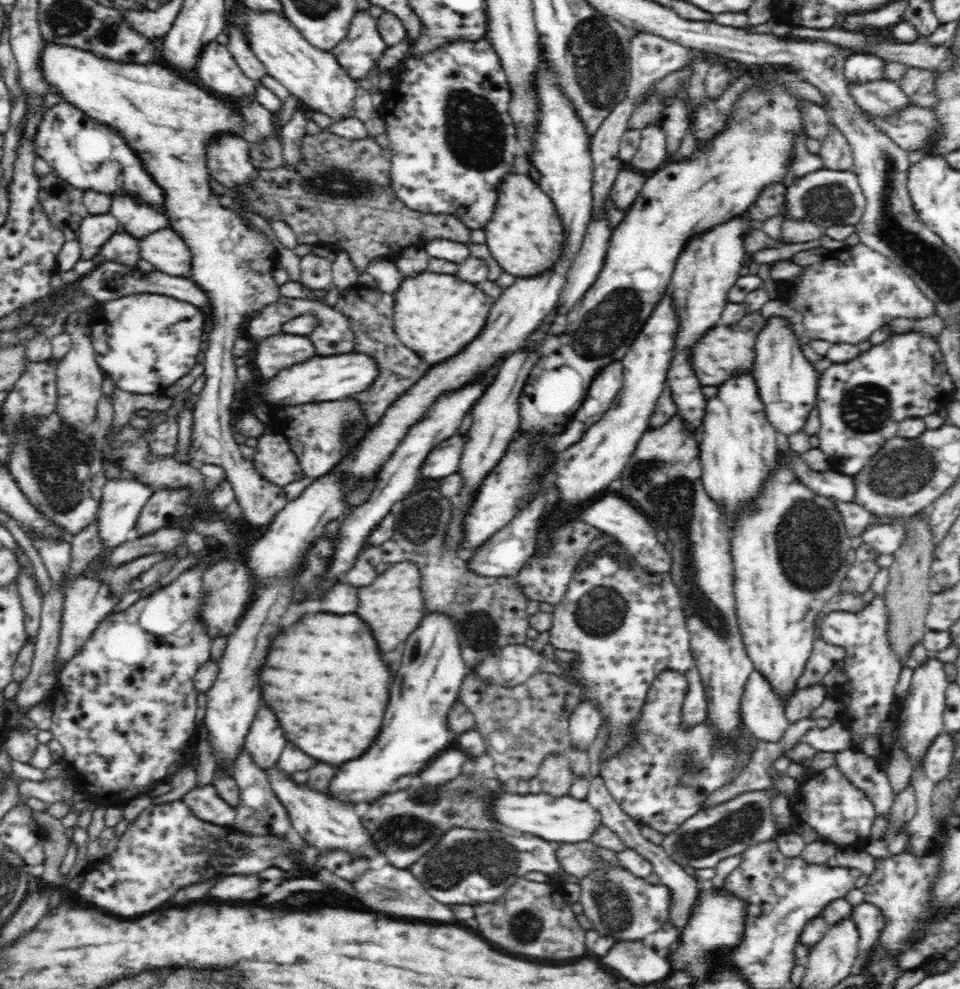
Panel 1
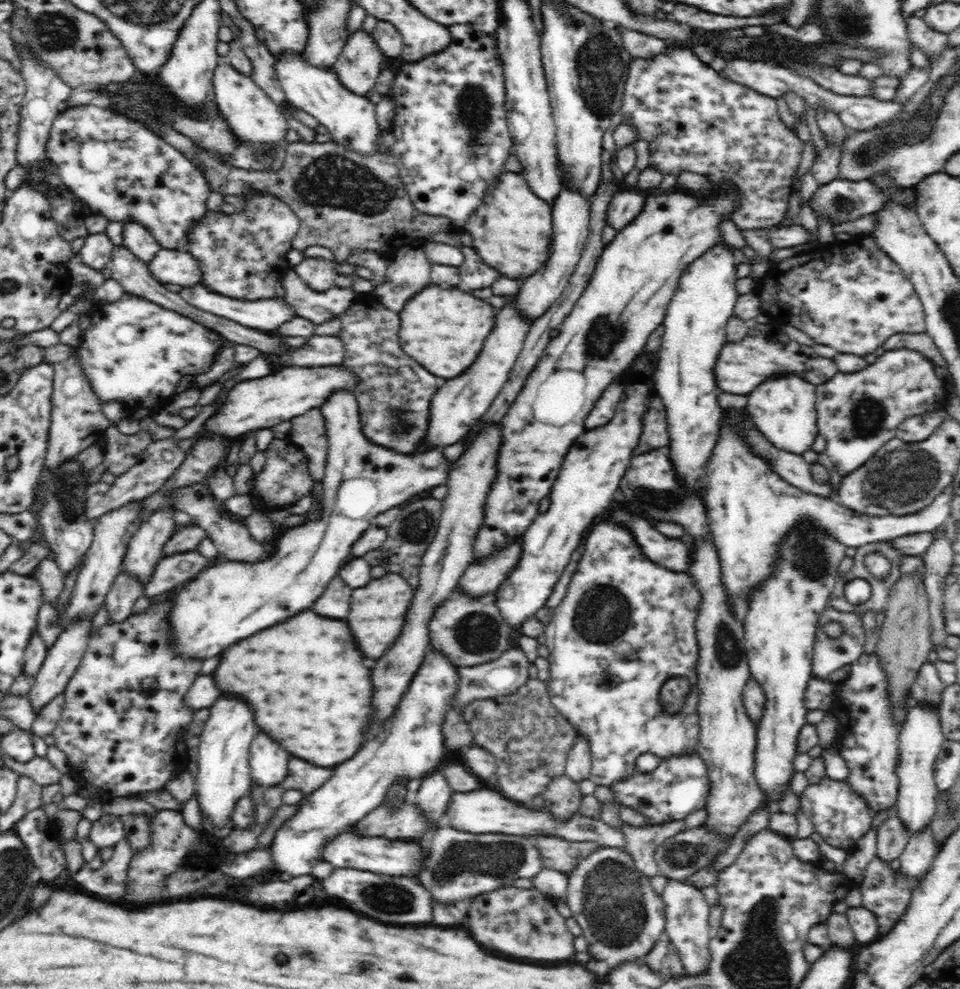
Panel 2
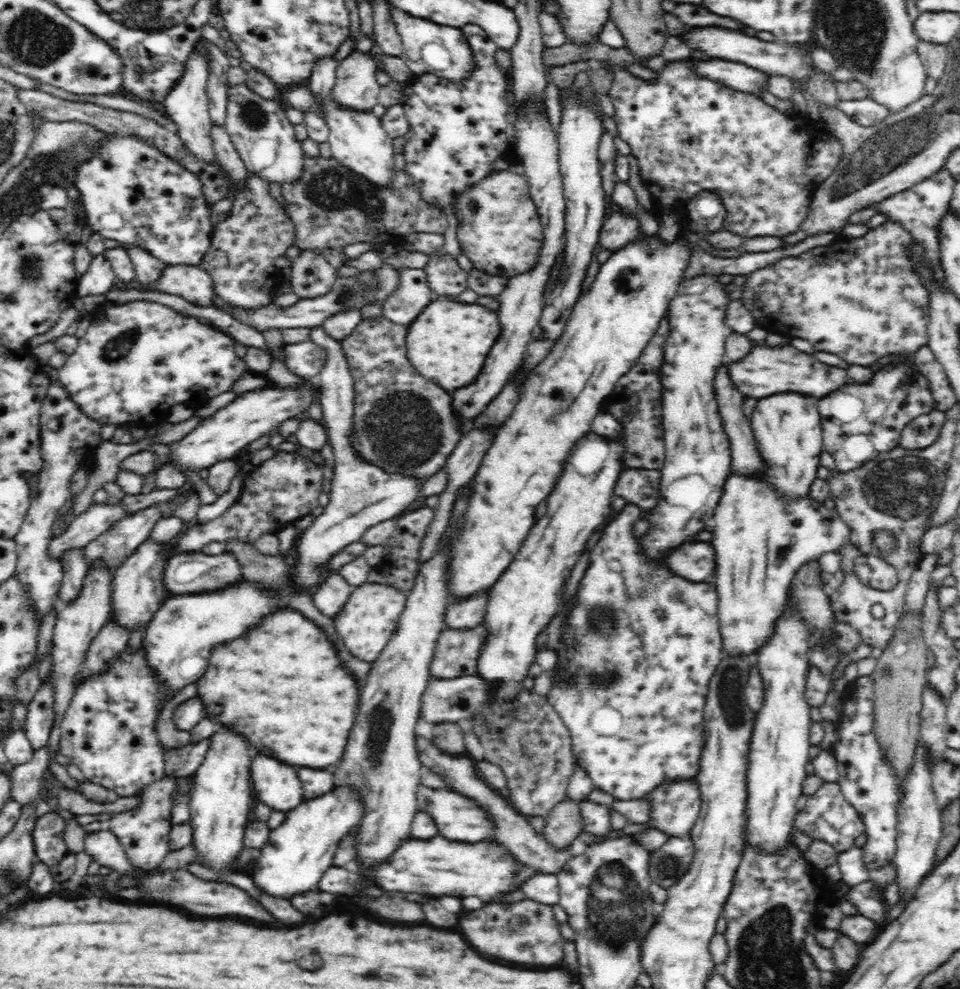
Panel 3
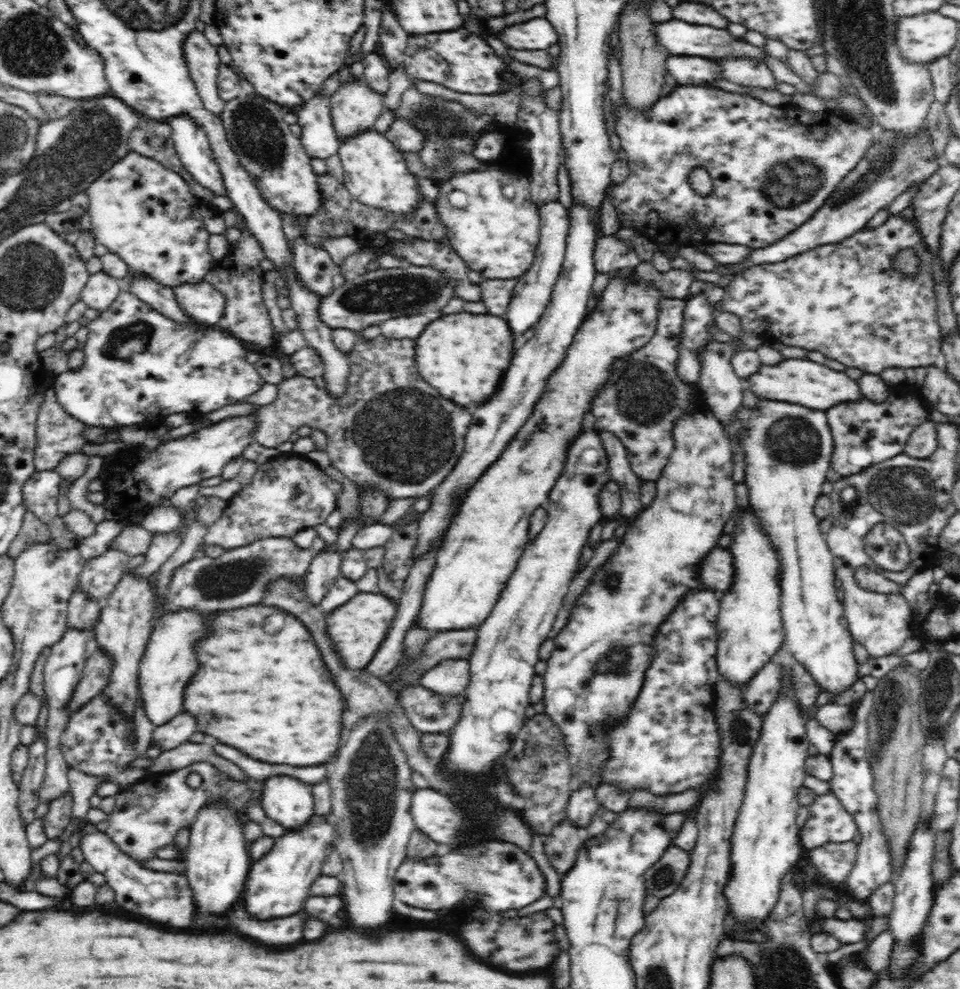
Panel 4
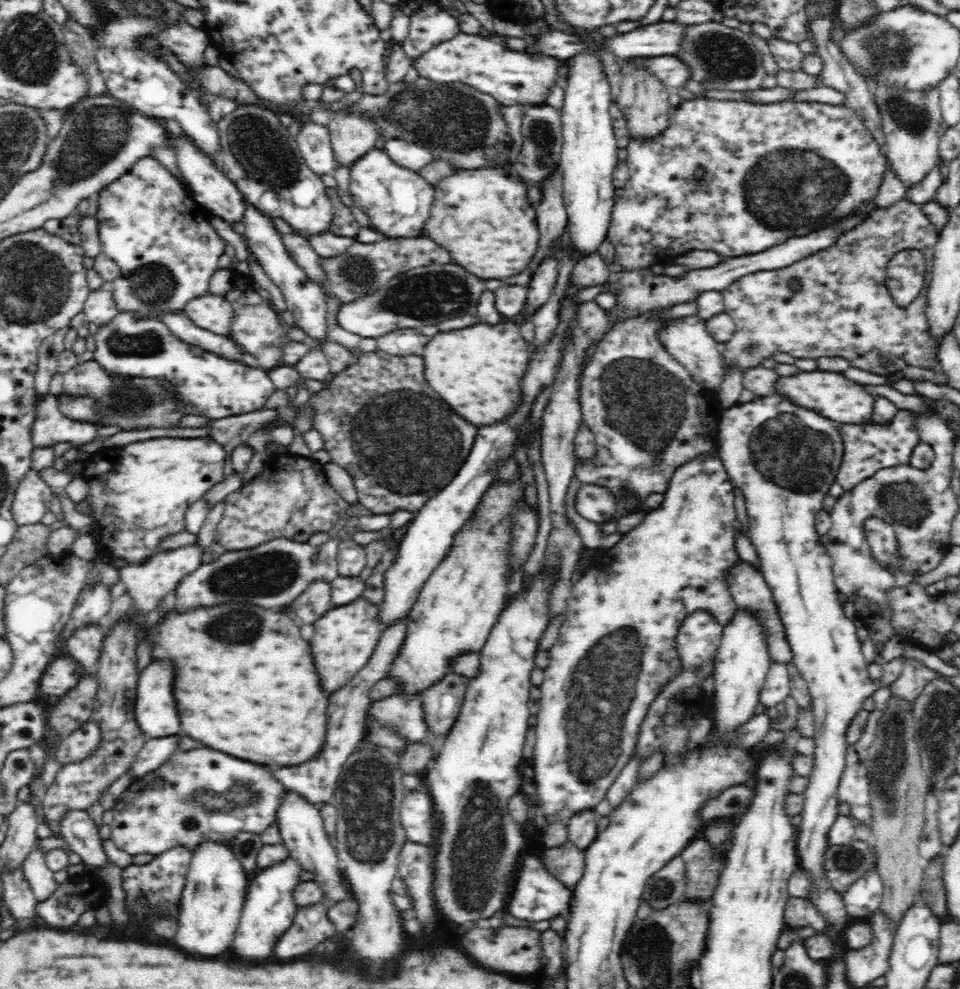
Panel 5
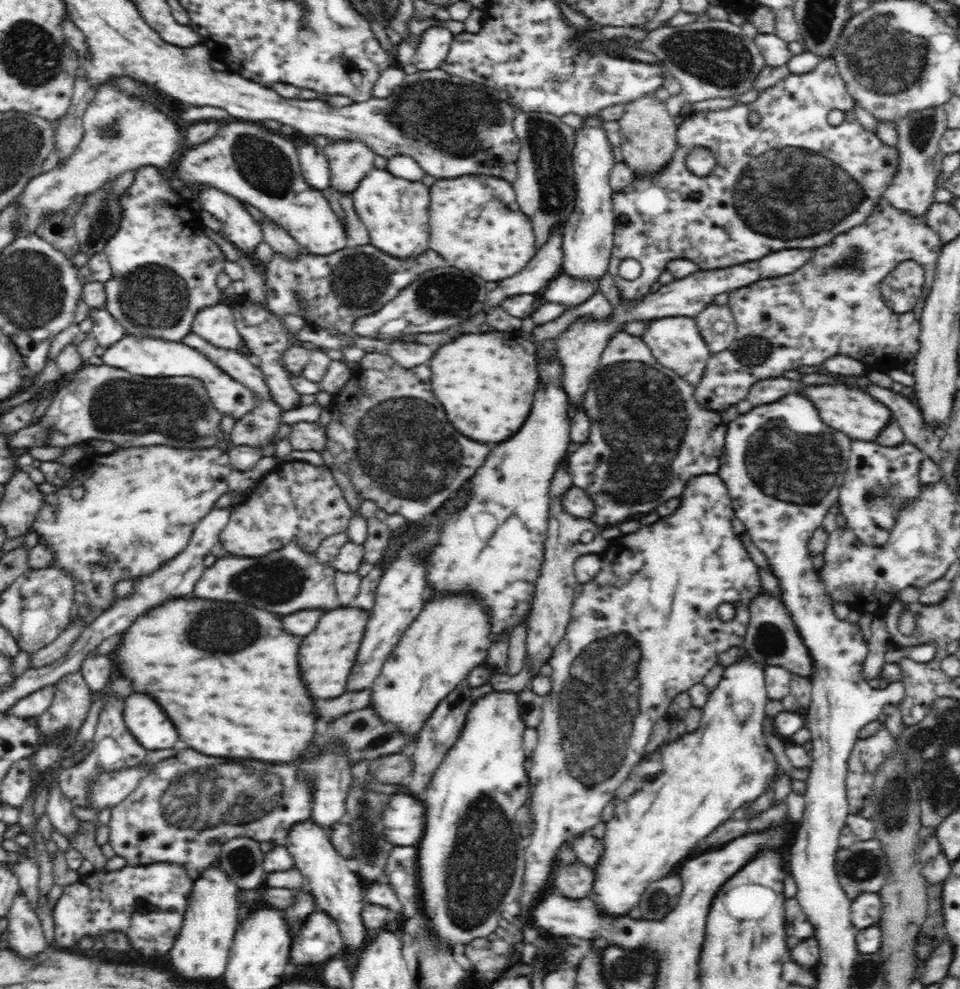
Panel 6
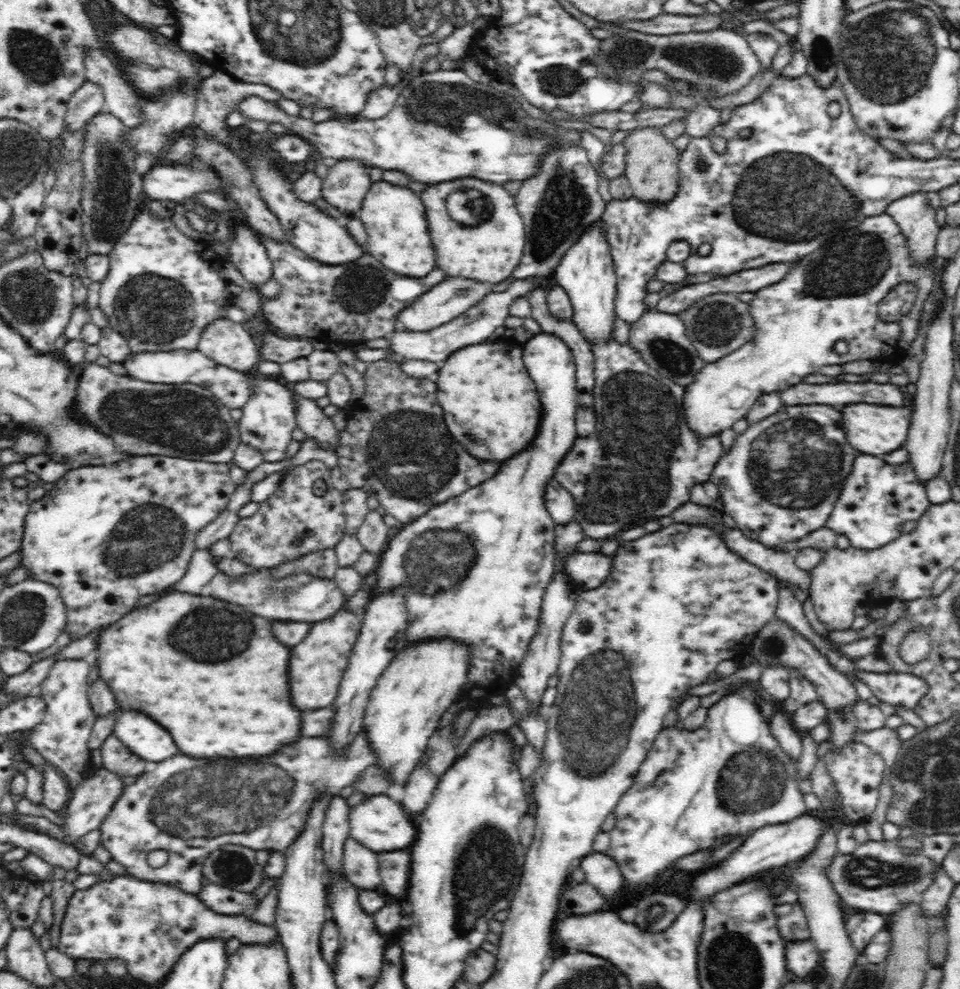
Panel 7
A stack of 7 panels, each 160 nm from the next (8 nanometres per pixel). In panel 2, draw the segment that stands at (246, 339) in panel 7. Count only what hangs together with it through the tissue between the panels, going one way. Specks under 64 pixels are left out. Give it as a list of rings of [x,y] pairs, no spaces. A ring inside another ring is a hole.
[[[160,248],[158,254],[148,262],[152,276],[163,284],[176,284],[184,288],[202,283],[202,271],[198,261],[190,252],[181,249]]]

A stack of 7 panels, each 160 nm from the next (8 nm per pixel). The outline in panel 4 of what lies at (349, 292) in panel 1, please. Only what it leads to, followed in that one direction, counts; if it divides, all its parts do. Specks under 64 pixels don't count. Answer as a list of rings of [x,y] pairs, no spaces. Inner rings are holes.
[[[380,335],[374,340],[366,340],[359,337],[354,348],[352,348],[349,355],[349,365],[350,372],[347,378],[347,389],[343,396],[340,398],[329,398],[326,390],[322,388],[319,389],[312,379],[306,378],[304,376],[296,376],[291,379],[282,378],[282,382],[277,384],[278,394],[275,401],[270,404],[263,405],[257,409],[256,412],[256,424],[253,432],[253,440],[266,446],[266,448],[278,448],[282,442],[286,442],[290,434],[294,434],[294,431],[298,430],[300,426],[308,426],[310,428],[316,428],[316,430],[321,430],[327,436],[327,453],[332,461],[332,464],[343,472],[357,487],[357,490],[366,490],[366,488],[377,488],[381,490],[381,493],[388,498],[394,500],[402,498],[414,498],[421,499],[422,497],[428,497],[430,492],[433,492],[435,488],[453,471],[456,466],[460,455],[465,447],[465,436],[468,427],[473,423],[473,416],[470,410],[467,408],[462,408],[458,404],[454,404],[451,400],[446,400],[442,396],[438,396],[436,389],[426,382],[420,373],[418,372],[418,367],[416,366],[416,359],[414,359],[415,342],[410,339],[403,340],[388,340],[384,335]]]

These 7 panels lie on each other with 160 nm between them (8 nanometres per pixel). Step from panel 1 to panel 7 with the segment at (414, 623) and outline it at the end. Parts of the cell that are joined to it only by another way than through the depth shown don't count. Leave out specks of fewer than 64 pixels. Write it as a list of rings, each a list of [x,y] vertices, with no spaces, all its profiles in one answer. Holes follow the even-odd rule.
[[[346,609],[340,610],[330,618],[314,623],[310,634],[298,646],[292,648],[290,668],[288,668],[288,672],[290,672],[290,696],[292,696],[294,704],[298,706],[298,710],[320,710],[320,708],[332,706],[332,702],[336,698],[336,692],[338,692],[338,686],[340,686],[344,672],[346,672],[349,665],[349,656],[357,641],[362,623],[362,614]]]

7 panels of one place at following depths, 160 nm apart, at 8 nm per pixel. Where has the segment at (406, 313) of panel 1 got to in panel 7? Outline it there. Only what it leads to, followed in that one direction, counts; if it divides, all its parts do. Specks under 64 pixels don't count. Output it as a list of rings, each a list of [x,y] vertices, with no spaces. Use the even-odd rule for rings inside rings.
[[[503,338],[494,344],[472,344],[458,352],[452,352],[438,370],[436,380],[437,401],[443,408],[444,422],[450,434],[478,460],[504,462],[510,456],[526,450],[538,434],[539,417],[542,412],[535,382],[528,376],[523,357],[523,344]]]

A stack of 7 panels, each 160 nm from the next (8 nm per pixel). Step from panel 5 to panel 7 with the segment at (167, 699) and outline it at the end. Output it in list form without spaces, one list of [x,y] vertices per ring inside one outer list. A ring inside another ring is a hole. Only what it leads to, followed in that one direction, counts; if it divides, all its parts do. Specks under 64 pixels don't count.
[[[120,712],[116,716],[113,734],[150,766],[178,754],[170,734],[140,712]]]

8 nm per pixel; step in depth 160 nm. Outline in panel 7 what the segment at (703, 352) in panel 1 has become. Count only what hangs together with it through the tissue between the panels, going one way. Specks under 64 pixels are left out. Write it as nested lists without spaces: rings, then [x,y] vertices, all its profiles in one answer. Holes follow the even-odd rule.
[[[850,404],[842,408],[844,416],[844,430],[846,442],[858,449],[861,453],[870,453],[872,456],[890,454],[894,450],[905,446],[910,426],[912,409],[909,407],[895,407],[874,404]]]

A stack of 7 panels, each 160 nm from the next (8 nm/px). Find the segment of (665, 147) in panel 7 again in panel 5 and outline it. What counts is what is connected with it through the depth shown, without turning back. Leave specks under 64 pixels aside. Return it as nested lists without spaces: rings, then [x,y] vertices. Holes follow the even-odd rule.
[[[644,57],[628,58],[620,63],[623,78],[617,106],[626,119],[631,138],[656,138],[669,128],[671,106],[668,98],[671,89],[646,71],[644,65],[640,65],[640,60],[644,60]]]

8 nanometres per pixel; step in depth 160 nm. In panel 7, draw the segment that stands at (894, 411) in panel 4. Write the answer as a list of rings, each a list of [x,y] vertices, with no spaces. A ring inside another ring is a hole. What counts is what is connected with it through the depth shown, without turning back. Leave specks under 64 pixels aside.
[[[861,453],[854,458],[847,478],[825,527],[846,536],[856,549],[875,550],[897,540],[903,536],[904,523],[917,521],[931,504],[910,462],[892,466],[883,457]]]

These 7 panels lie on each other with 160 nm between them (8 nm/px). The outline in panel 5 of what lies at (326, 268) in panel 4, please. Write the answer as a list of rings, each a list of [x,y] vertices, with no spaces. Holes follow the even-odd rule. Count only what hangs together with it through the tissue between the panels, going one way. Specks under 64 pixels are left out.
[[[281,233],[286,250],[291,254],[294,262],[316,283],[325,281],[325,272],[319,266],[320,256],[308,242],[308,238],[299,233]]]

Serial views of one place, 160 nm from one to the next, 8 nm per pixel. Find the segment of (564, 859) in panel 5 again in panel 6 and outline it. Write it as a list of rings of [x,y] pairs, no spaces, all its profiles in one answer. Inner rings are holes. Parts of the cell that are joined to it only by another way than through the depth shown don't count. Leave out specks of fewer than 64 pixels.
[[[575,859],[571,864],[557,860],[552,872],[551,886],[566,898],[580,900],[590,898],[594,884],[594,870],[588,868],[580,860]]]

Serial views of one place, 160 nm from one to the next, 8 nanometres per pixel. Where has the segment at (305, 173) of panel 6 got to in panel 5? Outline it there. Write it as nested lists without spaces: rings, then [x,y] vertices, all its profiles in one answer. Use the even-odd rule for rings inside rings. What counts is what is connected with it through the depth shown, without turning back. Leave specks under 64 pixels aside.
[[[310,120],[302,121],[300,133],[295,137],[308,168],[318,176],[334,176],[337,168],[331,145],[329,126],[320,126]]]

